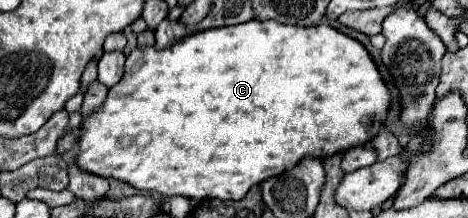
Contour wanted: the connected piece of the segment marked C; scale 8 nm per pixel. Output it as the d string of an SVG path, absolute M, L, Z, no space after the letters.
M248 21L224 29L206 29L204 33L194 33L192 37L184 37L184 41L176 41L172 49L156 49L154 45L138 45L132 49L132 53L126 57L124 77L120 83L110 87L106 101L88 115L80 129L80 153L76 155L76 165L86 171L94 173L106 179L118 179L124 183L130 183L134 189L140 191L152 191L164 197L182 195L188 199L224 199L224 201L238 201L242 199L252 185L262 183L264 179L270 179L274 175L280 175L284 169L292 169L304 155L310 157L326 157L330 153L346 151L350 147L366 145L378 129L386 121L390 105L390 93L384 85L380 71L376 63L370 59L368 51L352 37L336 31L330 25L314 25L314 27L292 27L292 25L280 25L276 21Z

